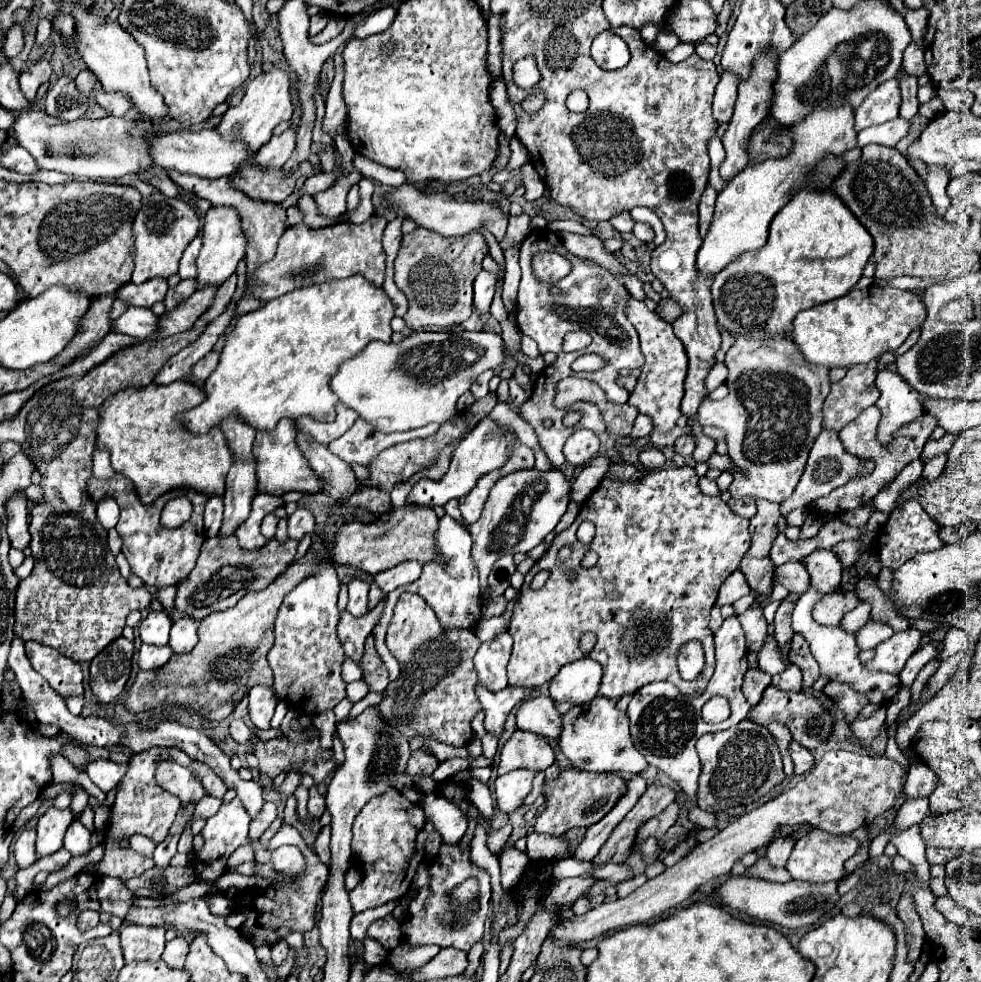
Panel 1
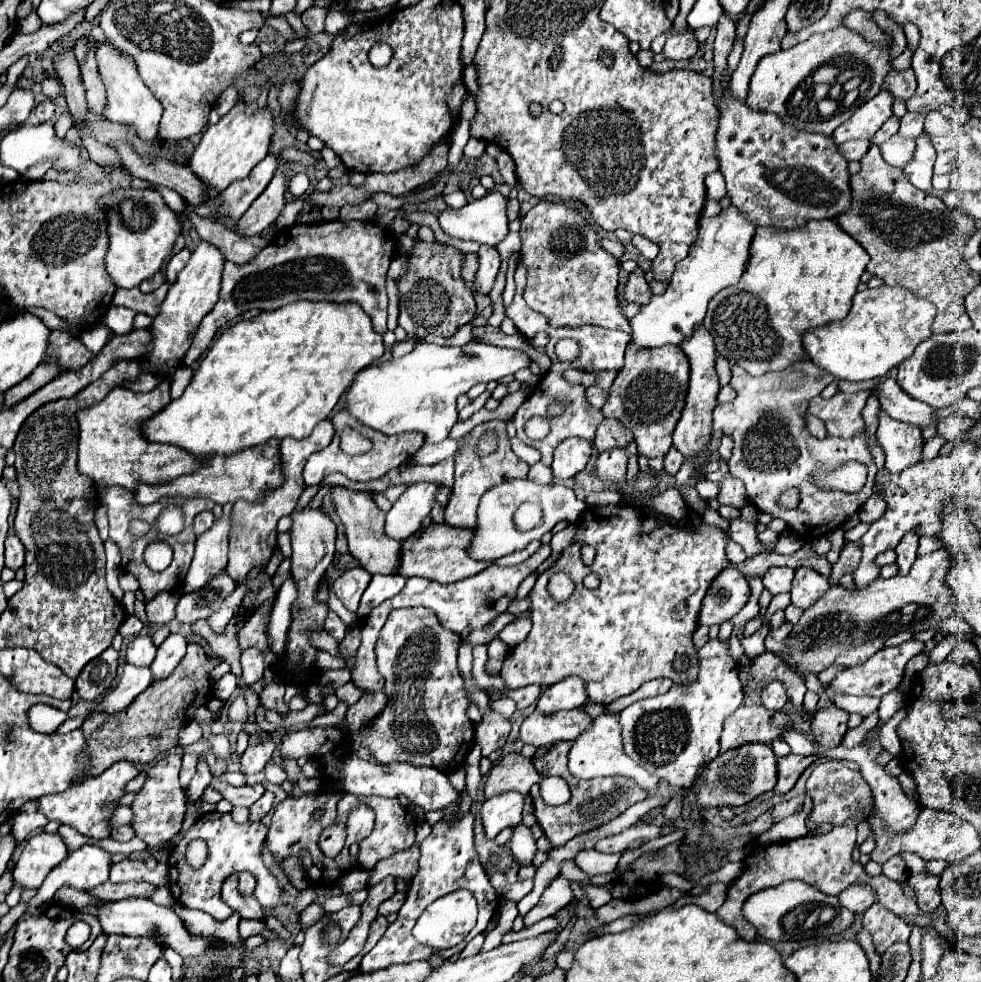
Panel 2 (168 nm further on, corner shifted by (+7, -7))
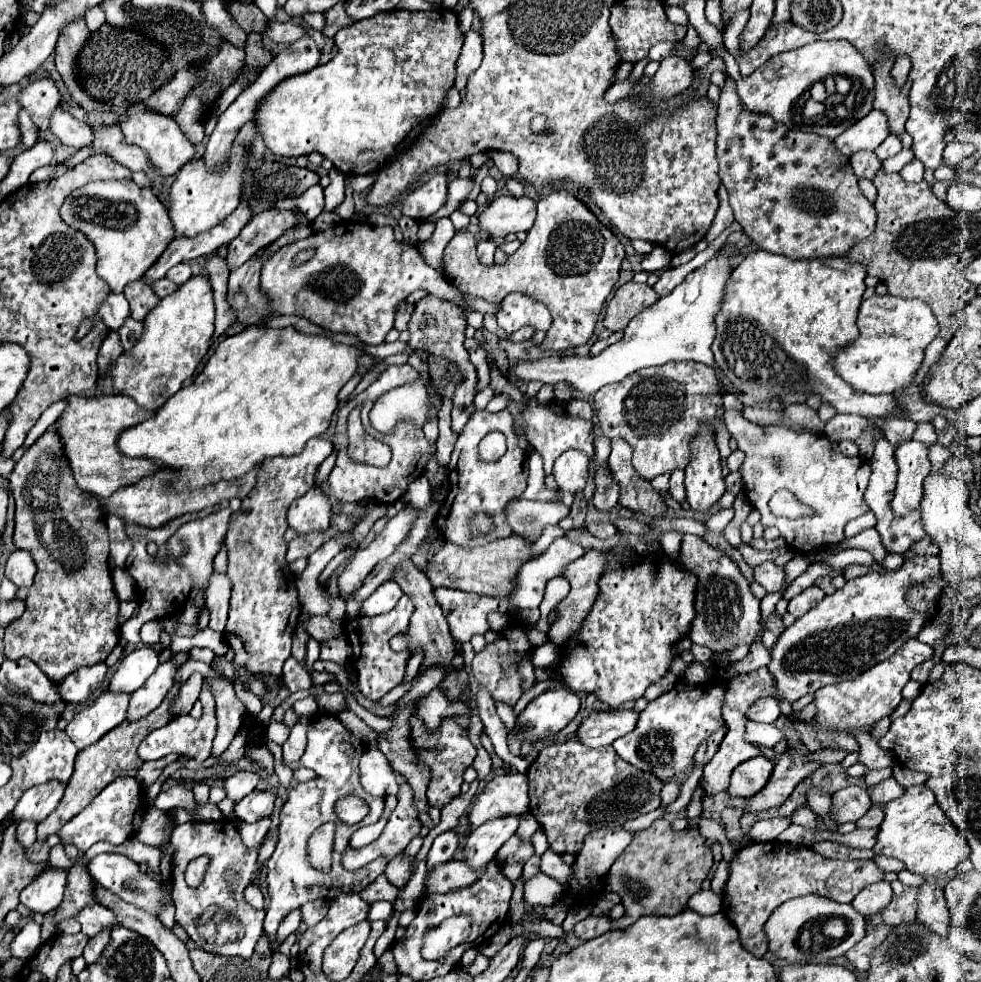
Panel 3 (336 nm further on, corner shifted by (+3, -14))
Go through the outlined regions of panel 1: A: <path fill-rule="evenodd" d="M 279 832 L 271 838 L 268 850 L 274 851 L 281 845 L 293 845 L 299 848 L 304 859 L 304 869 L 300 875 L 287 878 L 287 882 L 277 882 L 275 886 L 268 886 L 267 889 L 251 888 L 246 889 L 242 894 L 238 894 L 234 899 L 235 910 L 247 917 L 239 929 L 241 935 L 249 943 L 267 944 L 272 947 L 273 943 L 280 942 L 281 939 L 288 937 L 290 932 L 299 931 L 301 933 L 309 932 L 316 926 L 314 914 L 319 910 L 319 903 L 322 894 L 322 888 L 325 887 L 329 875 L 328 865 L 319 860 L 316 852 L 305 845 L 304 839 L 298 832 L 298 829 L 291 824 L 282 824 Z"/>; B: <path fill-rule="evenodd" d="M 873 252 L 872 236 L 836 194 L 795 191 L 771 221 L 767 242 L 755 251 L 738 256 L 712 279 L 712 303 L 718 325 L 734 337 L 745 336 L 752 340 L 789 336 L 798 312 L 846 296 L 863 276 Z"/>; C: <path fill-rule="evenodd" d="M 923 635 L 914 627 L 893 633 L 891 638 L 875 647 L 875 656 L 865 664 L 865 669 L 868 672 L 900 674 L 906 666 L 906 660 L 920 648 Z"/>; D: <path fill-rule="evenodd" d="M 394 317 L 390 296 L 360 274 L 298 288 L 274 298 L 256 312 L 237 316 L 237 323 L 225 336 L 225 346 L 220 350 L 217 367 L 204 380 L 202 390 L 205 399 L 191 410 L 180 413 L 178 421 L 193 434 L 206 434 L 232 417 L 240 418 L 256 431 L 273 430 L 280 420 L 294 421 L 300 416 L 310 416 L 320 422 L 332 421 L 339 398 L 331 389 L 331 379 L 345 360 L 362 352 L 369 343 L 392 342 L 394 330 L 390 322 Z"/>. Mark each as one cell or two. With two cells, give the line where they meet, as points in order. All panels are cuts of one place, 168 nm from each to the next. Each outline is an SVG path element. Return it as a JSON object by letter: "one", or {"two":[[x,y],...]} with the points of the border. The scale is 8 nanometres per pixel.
{"A":"one","B":"one","C":"one","D":"one"}

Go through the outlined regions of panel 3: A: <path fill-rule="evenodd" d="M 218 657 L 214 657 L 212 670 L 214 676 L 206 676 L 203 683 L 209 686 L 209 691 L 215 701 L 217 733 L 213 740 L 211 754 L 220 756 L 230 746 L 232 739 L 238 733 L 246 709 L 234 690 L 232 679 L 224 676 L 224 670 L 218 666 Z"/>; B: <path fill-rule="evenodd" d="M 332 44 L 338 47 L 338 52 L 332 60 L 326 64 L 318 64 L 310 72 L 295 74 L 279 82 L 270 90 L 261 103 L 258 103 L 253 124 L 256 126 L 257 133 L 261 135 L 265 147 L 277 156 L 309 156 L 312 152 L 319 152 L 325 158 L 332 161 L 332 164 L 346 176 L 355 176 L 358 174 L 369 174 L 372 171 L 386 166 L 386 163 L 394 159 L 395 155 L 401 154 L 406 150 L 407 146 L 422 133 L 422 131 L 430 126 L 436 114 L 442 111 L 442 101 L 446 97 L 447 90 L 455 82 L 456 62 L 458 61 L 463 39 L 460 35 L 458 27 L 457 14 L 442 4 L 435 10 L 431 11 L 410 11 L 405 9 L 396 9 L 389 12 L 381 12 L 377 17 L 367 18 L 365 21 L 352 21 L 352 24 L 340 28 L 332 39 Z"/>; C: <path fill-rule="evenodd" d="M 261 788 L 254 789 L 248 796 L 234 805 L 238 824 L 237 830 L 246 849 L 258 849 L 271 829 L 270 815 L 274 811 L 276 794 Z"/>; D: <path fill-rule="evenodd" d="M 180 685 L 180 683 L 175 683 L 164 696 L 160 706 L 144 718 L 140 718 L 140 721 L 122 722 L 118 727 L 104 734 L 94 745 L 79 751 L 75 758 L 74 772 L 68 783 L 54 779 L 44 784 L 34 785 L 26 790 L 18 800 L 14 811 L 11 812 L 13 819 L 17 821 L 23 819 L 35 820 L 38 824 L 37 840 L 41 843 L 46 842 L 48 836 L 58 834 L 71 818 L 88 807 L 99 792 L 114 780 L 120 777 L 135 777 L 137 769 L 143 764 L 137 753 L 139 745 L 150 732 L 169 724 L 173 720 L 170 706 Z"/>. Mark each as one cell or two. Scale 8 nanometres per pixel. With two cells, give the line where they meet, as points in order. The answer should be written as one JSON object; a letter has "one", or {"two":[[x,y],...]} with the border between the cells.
{"A":"one","B":"one","C":{"two":[[269,817],[264,816],[251,823],[238,822]]},"D":{"two":[[67,783],[63,795],[55,808],[37,823]]}}

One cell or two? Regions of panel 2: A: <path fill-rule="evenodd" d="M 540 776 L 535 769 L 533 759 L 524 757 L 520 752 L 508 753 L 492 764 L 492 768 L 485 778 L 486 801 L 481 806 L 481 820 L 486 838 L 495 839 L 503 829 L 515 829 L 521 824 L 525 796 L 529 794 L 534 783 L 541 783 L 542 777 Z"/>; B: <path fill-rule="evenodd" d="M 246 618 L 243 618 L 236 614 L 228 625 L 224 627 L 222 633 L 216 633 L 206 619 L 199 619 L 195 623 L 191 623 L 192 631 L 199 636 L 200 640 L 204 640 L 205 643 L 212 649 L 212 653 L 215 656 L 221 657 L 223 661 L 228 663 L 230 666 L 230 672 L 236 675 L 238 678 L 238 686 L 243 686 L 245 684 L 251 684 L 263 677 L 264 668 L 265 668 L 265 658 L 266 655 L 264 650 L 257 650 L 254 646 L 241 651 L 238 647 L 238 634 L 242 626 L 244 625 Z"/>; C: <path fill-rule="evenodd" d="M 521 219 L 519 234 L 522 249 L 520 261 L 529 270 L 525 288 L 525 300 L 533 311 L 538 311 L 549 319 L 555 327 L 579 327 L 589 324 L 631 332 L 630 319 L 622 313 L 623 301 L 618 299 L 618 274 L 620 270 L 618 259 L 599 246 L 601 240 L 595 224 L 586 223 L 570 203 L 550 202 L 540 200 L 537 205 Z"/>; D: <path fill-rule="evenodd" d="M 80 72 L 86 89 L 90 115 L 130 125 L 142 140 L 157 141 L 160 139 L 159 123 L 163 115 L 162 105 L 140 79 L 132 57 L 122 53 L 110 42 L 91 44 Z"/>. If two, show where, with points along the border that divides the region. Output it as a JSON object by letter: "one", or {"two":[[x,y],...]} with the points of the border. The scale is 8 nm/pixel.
{"A":{"two":[[524,796],[517,790],[504,790],[486,798]]},"B":{"two":[[241,651],[241,673],[238,678],[244,684]]},"C":"one","D":{"two":[[95,45],[96,72],[104,87],[106,102],[101,111],[103,117]]}}

